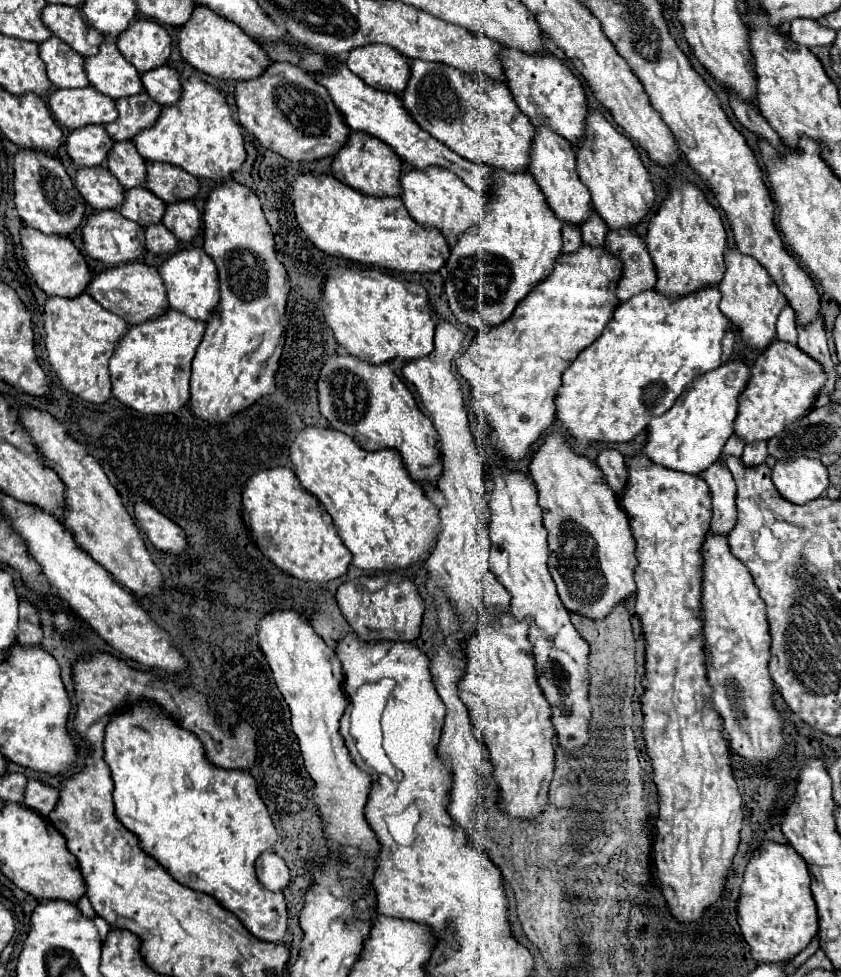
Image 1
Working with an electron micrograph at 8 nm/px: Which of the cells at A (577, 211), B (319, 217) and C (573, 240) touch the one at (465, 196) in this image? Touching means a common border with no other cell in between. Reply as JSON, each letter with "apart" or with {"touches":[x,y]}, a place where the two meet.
{"A":"apart","B":{"touches":[422,225]},"C":"apart"}

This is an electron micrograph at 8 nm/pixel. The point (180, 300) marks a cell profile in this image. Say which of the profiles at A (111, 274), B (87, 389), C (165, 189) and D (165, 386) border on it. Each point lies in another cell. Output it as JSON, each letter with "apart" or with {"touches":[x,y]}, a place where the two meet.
{"A":{"touches":[165,288]},"B":"apart","C":"apart","D":{"touches":[186,315]}}

